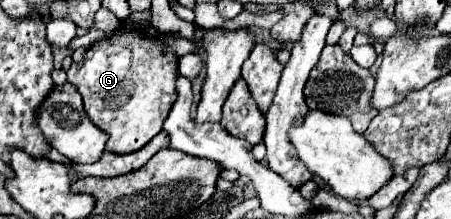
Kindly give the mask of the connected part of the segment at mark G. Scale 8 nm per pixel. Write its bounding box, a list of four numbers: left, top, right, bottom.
[68,28,178,154]

